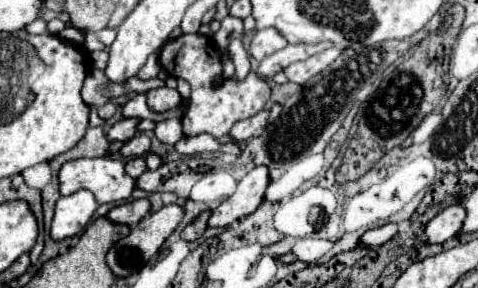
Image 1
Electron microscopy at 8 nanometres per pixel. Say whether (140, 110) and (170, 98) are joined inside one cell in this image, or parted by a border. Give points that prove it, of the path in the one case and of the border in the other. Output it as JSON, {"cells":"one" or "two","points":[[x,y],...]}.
{"cells":"two","points":[[146,94],[146,101],[149,110],[152,110],[156,113],[165,113],[166,111],[172,112]]}

